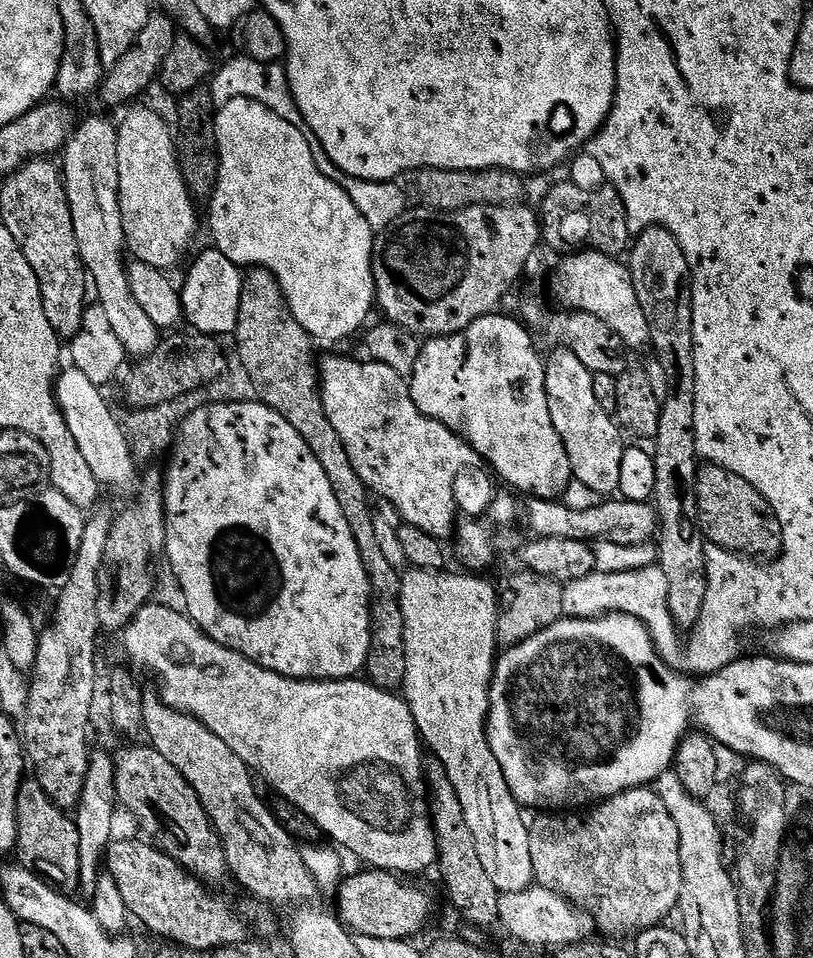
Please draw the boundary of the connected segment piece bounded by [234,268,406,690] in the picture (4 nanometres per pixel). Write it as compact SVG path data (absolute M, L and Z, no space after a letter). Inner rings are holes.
M248 268L243 273L234 340L235 355L240 356L246 373L254 382L257 401L282 414L282 418L286 418L286 422L302 434L302 442L310 446L314 458L318 458L318 466L322 466L326 478L330 478L330 490L334 490L334 498L338 498L338 506L342 506L342 514L352 528L362 566L366 566L372 587L372 637L366 665L367 679L376 688L403 689L406 678L406 626L400 601L401 573L390 566L381 553L377 536L374 535L376 516L374 504L368 501L368 488L350 463L350 454L346 454L346 446L342 438L338 438L338 430L334 430L334 426L330 426L330 418L326 418L320 393L318 355L312 349L312 335L298 326L298 318L294 318L274 274L265 268Z

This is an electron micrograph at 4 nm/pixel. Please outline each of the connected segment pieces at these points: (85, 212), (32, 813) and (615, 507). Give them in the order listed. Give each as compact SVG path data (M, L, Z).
M84 120L81 124L79 121L62 149L62 175L74 222L74 238L78 238L78 250L95 299L96 296L100 299L97 300L98 306L106 310L106 319L118 342L122 342L125 353L129 357L139 358L155 350L162 339L162 332L154 326L154 322L150 322L146 310L138 306L130 290L118 190L117 131L117 125L108 120Z
M25 778L20 783L18 802L18 838L14 849L15 859L26 870L36 873L58 892L80 892L80 863L78 862L78 826L65 809L50 802L50 794L42 790L35 778Z
M604 498L597 502L593 508L586 510L574 510L568 508L560 500L534 500L528 503L528 528L531 535L536 538L562 538L563 540L583 540L605 544L614 542L614 546L638 546L647 544L657 535L656 510L651 503L625 500L623 498Z

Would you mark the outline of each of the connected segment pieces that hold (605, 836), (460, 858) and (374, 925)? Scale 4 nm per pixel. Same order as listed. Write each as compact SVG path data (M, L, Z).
M651 787L631 788L587 810L537 816L540 817L531 821L528 830L535 883L566 898L589 916L597 933L605 932L608 938L620 938L616 936L624 936L627 932L639 934L646 928L663 925L667 921L664 919L679 909L683 872L678 827Z
M435 758L425 759L424 778L428 781L430 793L430 811L432 825L436 831L436 841L440 847L438 869L444 879L444 888L448 891L451 907L460 912L461 921L471 927L487 930L491 924L500 924L498 902L502 895L490 882L490 874L486 874L482 861L478 859L478 846L474 846L474 834L470 834L470 826L466 826L466 814L462 810L462 802L458 802L458 794L454 790L454 782L446 774L446 766Z
M364 870L347 877L335 893L335 911L345 928L356 936L375 940L411 941L428 924L432 900L420 888L403 884L399 875L383 870Z

